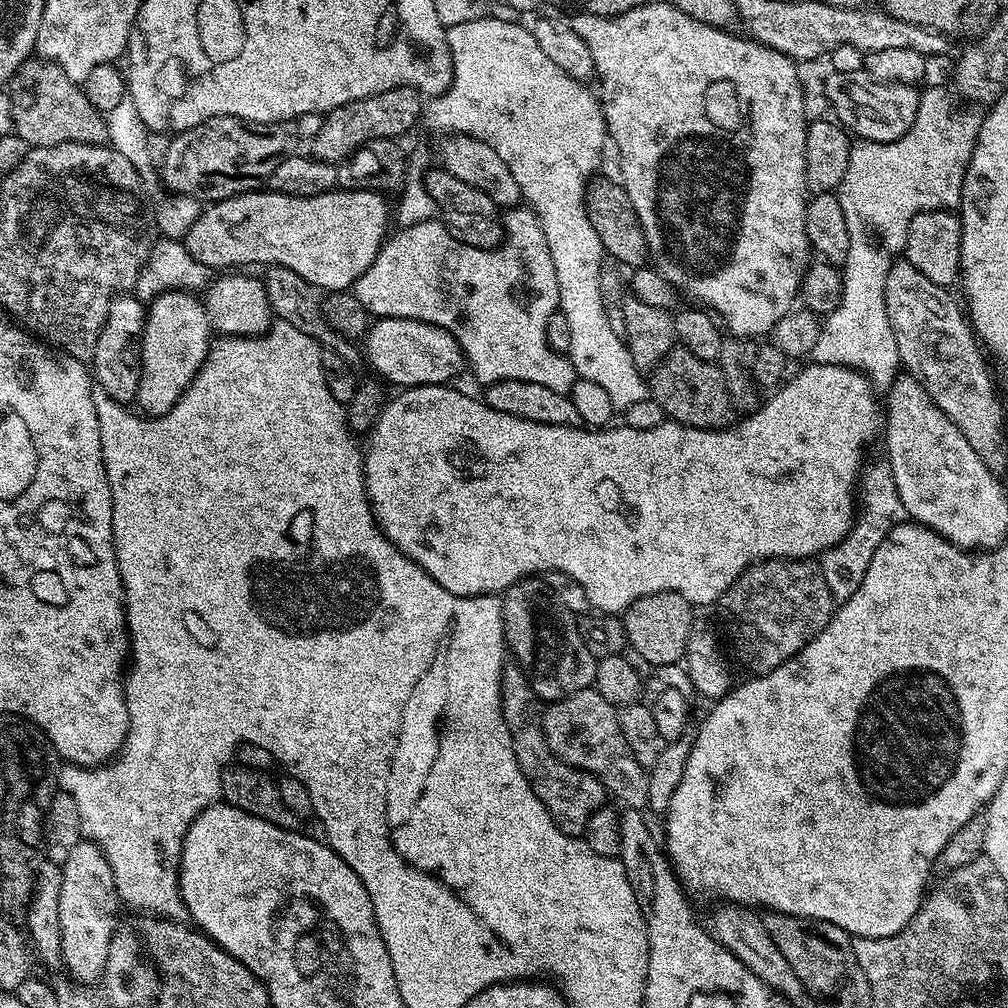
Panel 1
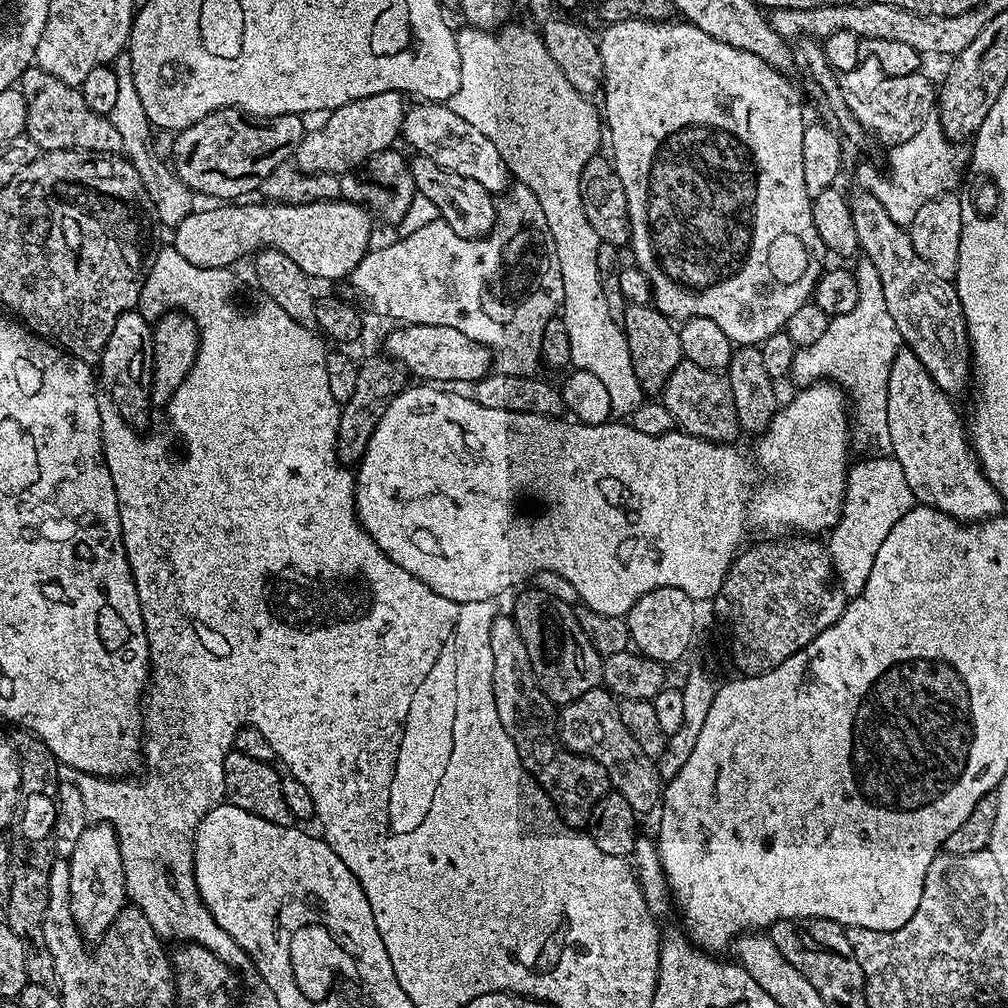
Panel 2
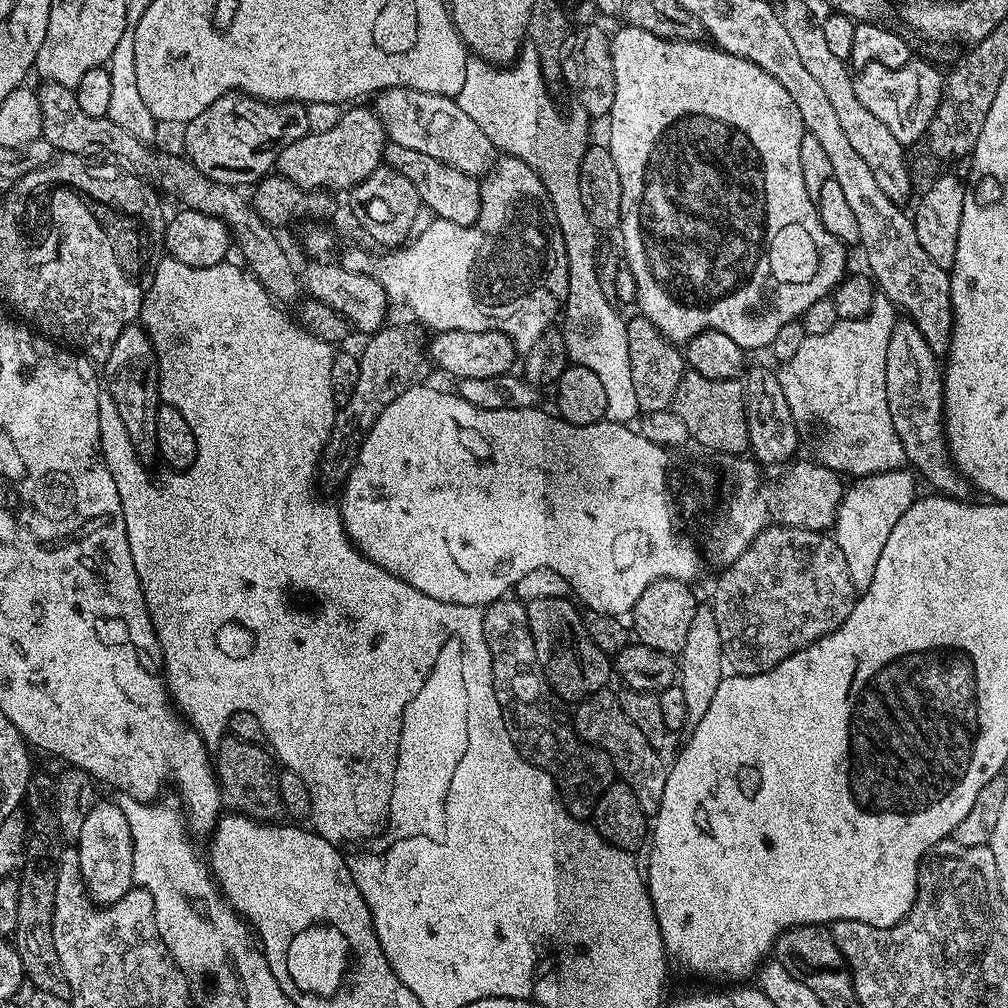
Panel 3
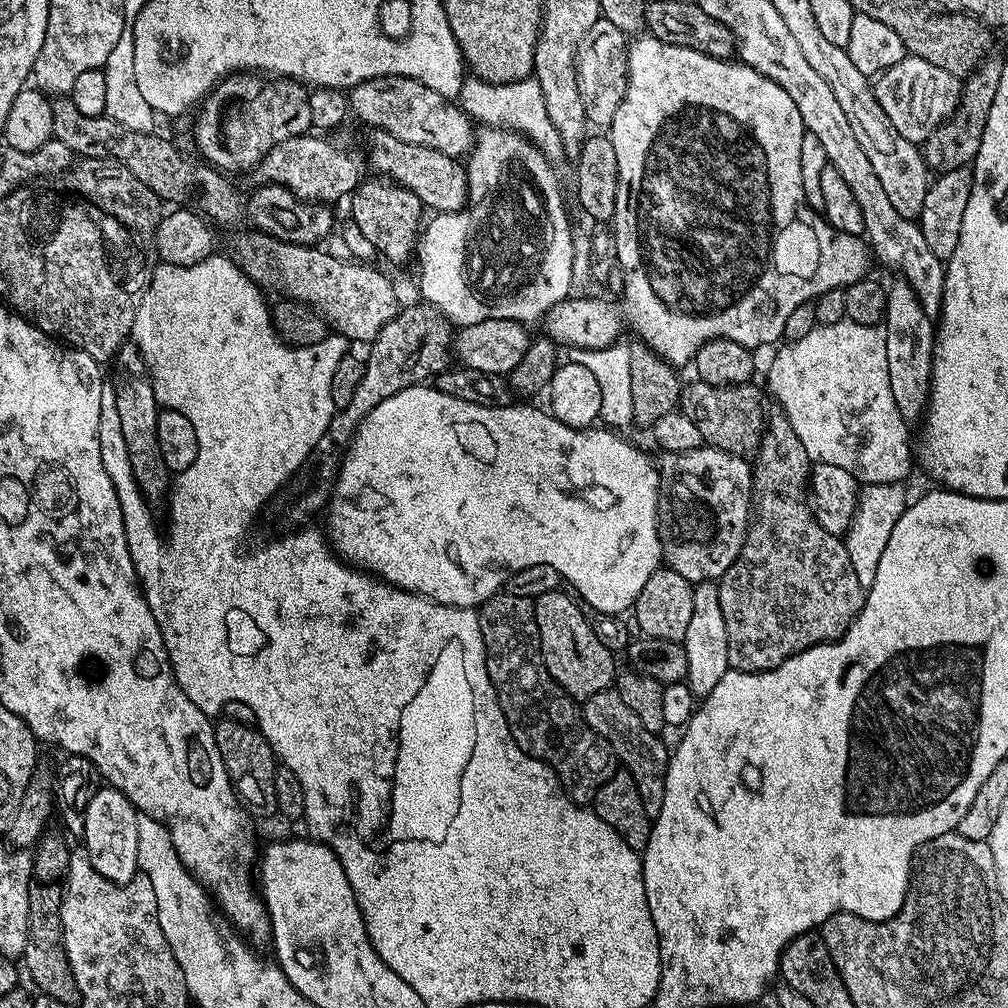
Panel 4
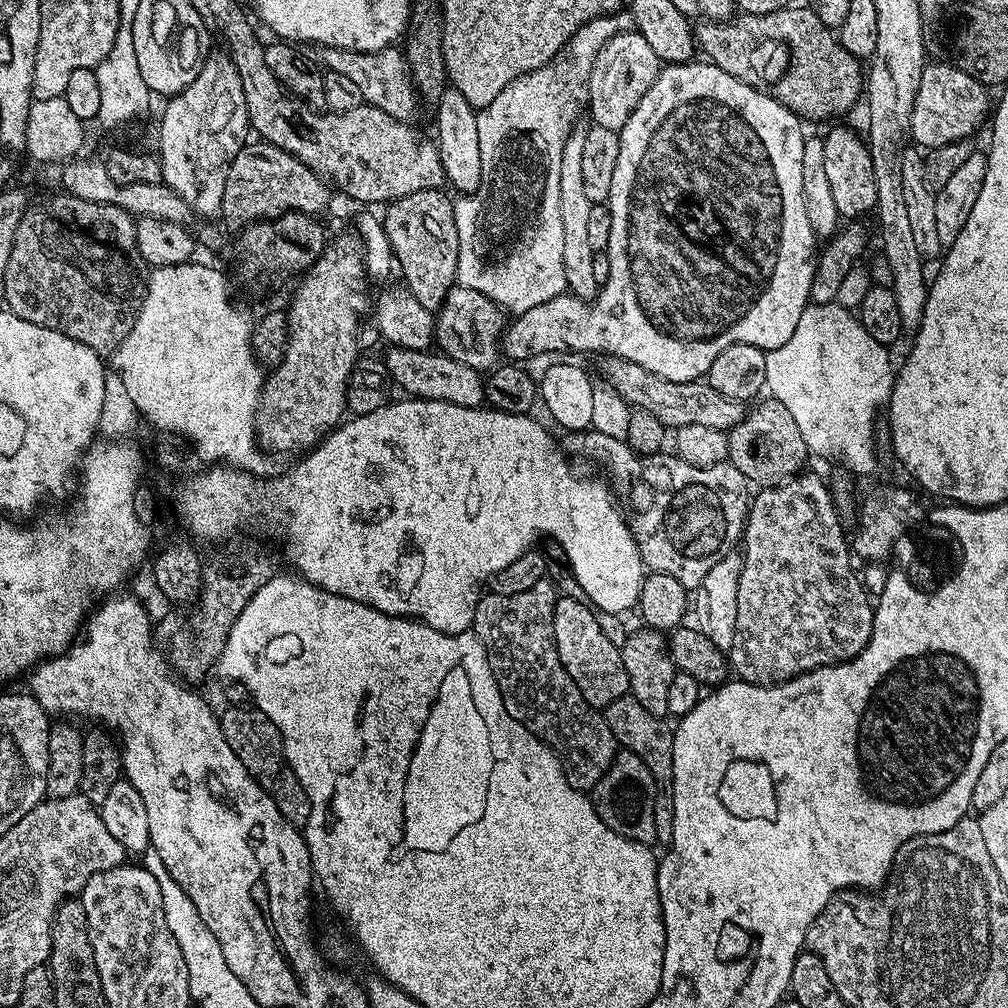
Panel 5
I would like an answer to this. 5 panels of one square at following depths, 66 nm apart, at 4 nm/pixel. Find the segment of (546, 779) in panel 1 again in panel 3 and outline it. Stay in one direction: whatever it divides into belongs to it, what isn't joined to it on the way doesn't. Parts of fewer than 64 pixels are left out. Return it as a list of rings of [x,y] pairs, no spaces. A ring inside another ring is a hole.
[[[501,598],[494,603],[487,605],[483,609],[484,614],[484,637],[486,638],[486,646],[490,650],[492,655],[492,685],[494,685],[494,694],[498,698],[498,706],[502,710],[502,718],[504,719],[504,725],[506,730],[510,734],[510,738],[514,743],[516,743],[516,748],[519,752],[525,756],[525,758],[530,761],[534,766],[538,766],[542,770],[546,770],[555,778],[556,786],[560,789],[560,799],[564,802],[564,809],[571,814],[571,816],[577,818],[588,818],[591,817],[593,808],[596,807],[598,798],[602,793],[604,793],[609,786],[614,783],[614,769],[612,766],[612,760],[608,756],[608,753],[602,748],[597,748],[590,744],[585,744],[579,736],[576,735],[576,729],[570,723],[570,716],[560,709],[560,704],[556,699],[558,699],[557,693],[554,691],[553,685],[550,680],[544,677],[545,669],[542,667],[542,661],[539,656],[536,655],[536,647],[534,646],[534,638],[530,634],[530,626],[528,625],[528,610],[527,607],[521,601],[515,598]]]

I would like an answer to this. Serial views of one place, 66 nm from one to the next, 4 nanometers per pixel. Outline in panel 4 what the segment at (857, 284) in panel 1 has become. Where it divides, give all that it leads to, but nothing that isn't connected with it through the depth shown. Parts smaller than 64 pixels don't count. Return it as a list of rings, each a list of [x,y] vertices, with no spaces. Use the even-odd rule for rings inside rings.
[[[845,318],[838,321],[837,324],[822,324],[810,330],[810,334],[805,334],[802,338],[793,340],[791,342],[785,343],[783,346],[785,348],[777,347],[775,349],[776,357],[772,360],[772,365],[768,368],[768,385],[766,385],[767,391],[770,393],[772,399],[776,400],[781,404],[781,411],[786,414],[786,418],[790,422],[790,426],[794,430],[794,434],[798,434],[798,442],[802,442],[802,450],[806,455],[808,455],[809,461],[815,463],[826,463],[827,465],[838,466],[839,469],[846,470],[847,473],[852,474],[854,479],[859,481],[861,485],[865,484],[898,484],[904,481],[907,481],[907,476],[911,474],[912,468],[914,469],[914,454],[910,449],[910,444],[908,448],[908,428],[909,425],[906,423],[904,417],[901,415],[898,410],[896,403],[894,402],[894,396],[890,394],[890,370],[886,370],[886,338],[884,337],[883,327],[877,326],[876,328],[872,322],[857,322],[851,318]]]

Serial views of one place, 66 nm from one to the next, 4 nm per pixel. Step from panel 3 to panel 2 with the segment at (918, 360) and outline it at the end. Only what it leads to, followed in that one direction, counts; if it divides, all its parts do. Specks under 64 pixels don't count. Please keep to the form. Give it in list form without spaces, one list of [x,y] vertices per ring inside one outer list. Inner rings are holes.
[[[901,347],[894,358],[894,366],[890,366],[890,382],[888,383],[888,417],[890,418],[891,455],[902,466],[902,474],[906,474],[906,486],[910,486],[912,499],[917,505],[933,508],[942,514],[952,516],[961,522],[979,522],[991,520],[1001,515],[1002,501],[998,490],[990,486],[983,468],[970,443],[966,424],[960,421],[956,413],[953,397],[943,392],[926,374],[926,366],[918,362],[918,358],[909,348]]]

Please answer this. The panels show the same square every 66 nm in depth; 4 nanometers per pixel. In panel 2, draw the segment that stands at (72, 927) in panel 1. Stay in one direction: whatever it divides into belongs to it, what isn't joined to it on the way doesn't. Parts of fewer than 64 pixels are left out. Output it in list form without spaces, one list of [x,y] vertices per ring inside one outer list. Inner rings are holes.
[[[92,822],[82,830],[74,846],[72,856],[67,857],[70,870],[70,906],[72,907],[72,919],[76,922],[76,929],[85,941],[98,942],[106,934],[106,930],[114,922],[114,918],[126,906],[126,893],[124,890],[124,871],[122,870],[122,854],[116,832],[107,822]]]

